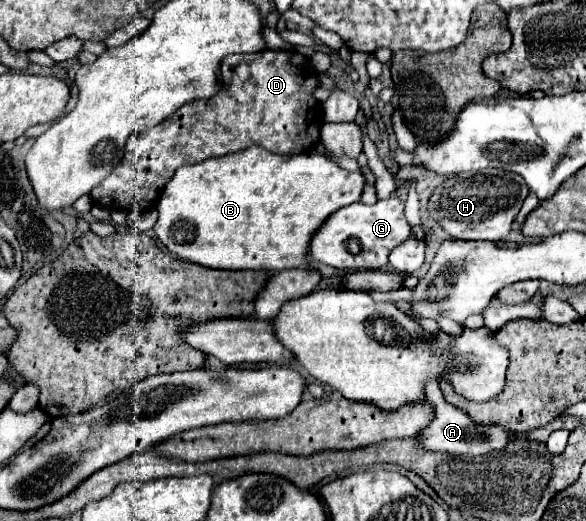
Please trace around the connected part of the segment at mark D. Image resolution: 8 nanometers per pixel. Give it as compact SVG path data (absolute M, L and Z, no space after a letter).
M296 50L226 56L220 72L222 88L212 100L192 100L158 126L130 136L124 160L112 170L112 176L90 192L94 204L106 210L148 212L156 208L162 190L180 166L198 164L254 144L284 156L312 152L320 144L322 104L314 98L320 82L308 56Z

